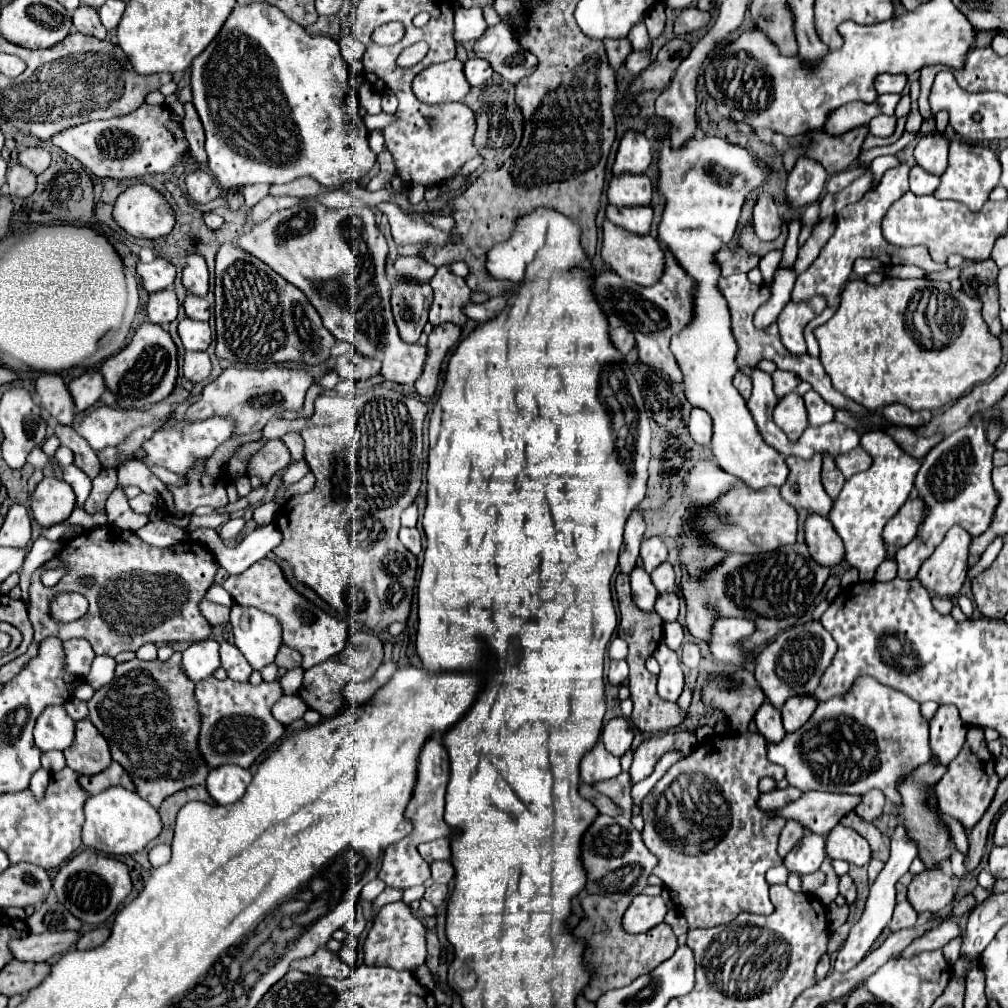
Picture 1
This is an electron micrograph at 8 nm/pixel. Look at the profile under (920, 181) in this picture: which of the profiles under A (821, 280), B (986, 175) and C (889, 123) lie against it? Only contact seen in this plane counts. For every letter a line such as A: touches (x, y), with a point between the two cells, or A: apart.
A: touches (908, 178)
B: touches (938, 186)
C: apart

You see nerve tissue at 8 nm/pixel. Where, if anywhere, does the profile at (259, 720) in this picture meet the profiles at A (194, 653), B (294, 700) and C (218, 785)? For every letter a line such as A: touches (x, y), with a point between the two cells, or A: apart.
A: touches (204, 679)
B: touches (274, 716)
C: touches (233, 764)

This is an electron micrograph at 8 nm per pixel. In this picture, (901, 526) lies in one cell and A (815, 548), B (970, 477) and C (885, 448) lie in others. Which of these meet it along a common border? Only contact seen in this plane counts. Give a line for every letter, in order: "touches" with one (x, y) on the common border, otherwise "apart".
A: apart
B: touches (913, 537)
C: touches (889, 519)

